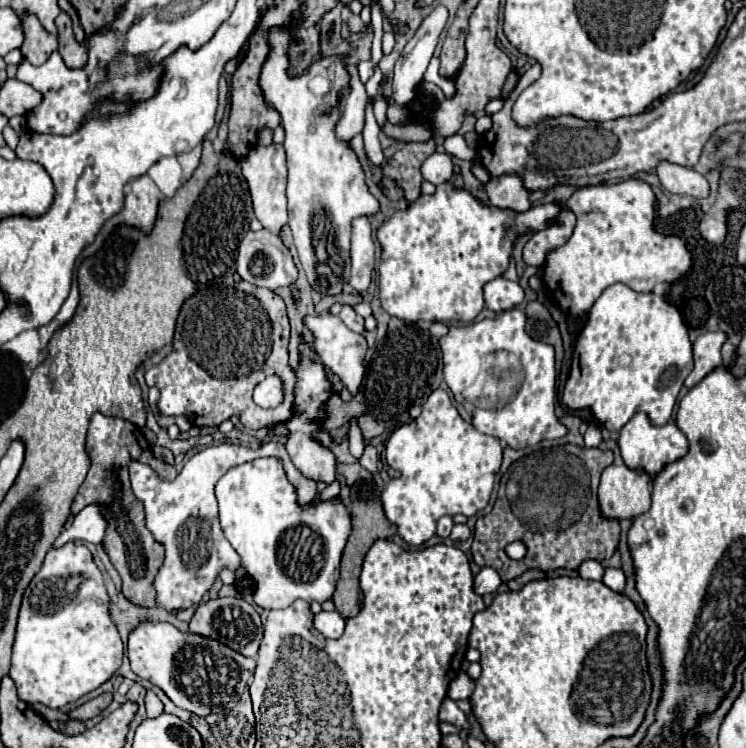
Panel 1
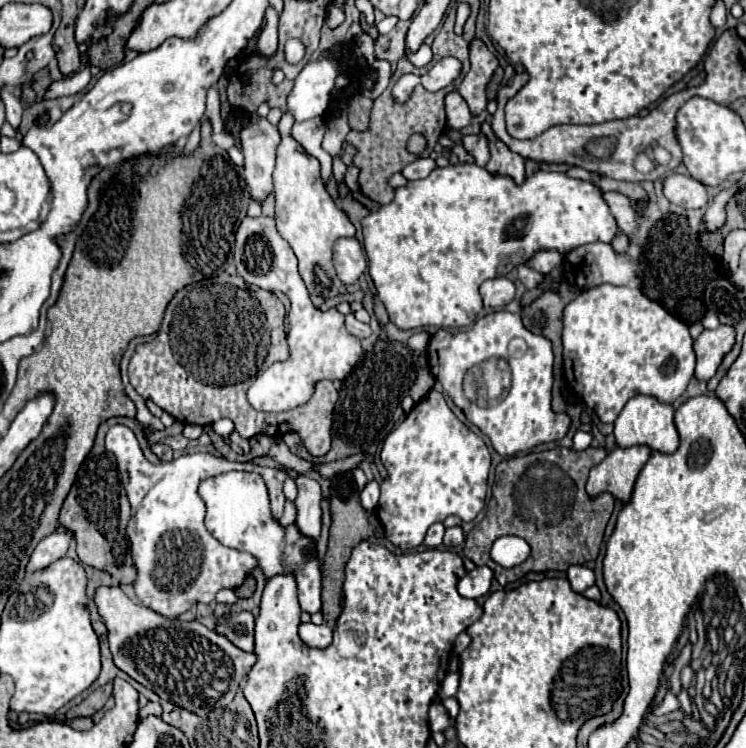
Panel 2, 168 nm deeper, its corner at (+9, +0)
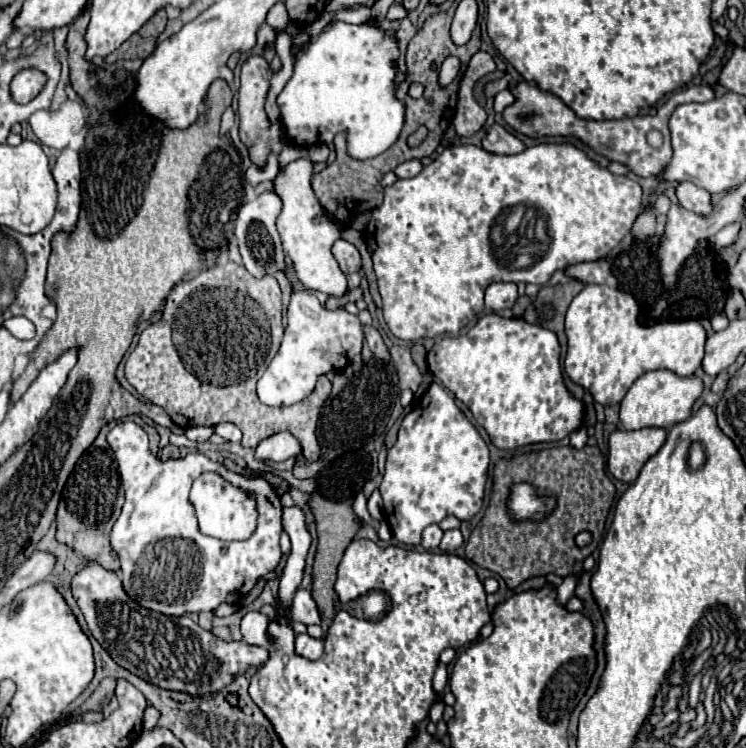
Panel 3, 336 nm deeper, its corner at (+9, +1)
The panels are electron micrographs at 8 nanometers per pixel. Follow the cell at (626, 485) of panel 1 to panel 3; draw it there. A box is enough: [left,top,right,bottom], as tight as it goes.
[608,430,666,484]

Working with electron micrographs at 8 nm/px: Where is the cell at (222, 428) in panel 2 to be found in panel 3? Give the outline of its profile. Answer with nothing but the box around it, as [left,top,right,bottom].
[214,422,242,442]

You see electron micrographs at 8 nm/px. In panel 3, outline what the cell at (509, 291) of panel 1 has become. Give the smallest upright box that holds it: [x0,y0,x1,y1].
[486,282,518,312]

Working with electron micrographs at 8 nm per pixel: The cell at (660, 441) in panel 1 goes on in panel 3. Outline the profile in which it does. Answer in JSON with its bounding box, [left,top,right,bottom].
[620,370,702,430]

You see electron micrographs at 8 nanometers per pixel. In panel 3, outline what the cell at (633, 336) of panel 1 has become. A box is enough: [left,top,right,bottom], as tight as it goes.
[564,284,706,406]

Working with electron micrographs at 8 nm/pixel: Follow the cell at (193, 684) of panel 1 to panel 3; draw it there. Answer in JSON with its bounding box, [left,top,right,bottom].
[72,562,268,698]

